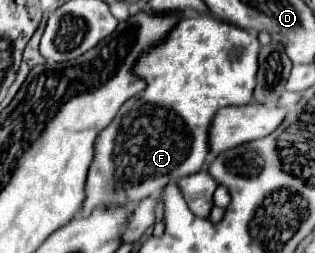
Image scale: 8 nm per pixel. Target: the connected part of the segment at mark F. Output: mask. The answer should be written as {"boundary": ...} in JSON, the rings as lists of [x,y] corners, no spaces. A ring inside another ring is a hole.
{"boundary":[[[213,16],[181,18],[171,30],[171,36],[167,36],[161,46],[145,54],[135,66],[135,74],[147,80],[147,88],[141,94],[129,98],[113,118],[111,126],[99,136],[99,142],[95,146],[97,156],[87,180],[83,214],[87,214],[87,210],[93,210],[95,206],[139,202],[159,192],[169,182],[197,174],[209,156],[211,118],[215,118],[215,114],[223,106],[239,106],[253,100],[257,82],[257,56],[259,40],[247,30],[221,22]]]}

